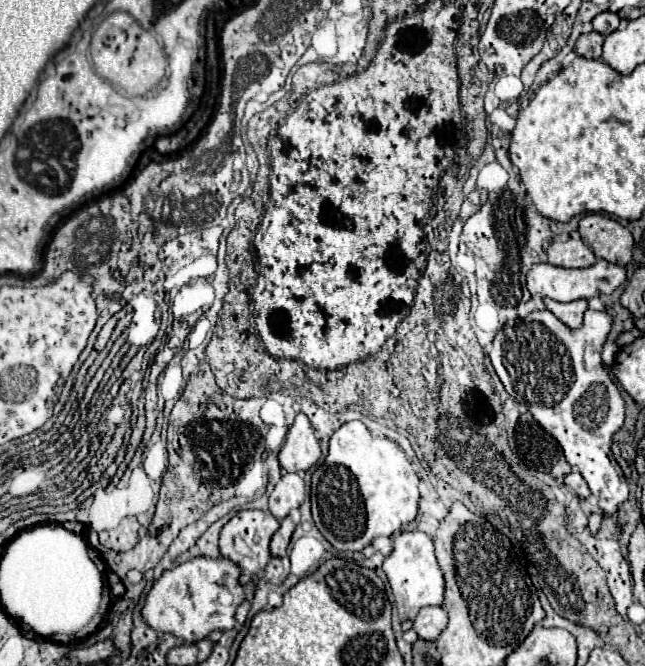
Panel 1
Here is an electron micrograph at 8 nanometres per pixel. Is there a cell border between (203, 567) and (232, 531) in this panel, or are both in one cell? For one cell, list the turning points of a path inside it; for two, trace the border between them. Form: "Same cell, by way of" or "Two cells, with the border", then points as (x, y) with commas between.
Two cells, with the border (220, 557), (228, 558), (229, 560), (235, 562), (237, 566), (239, 566), (241, 584), (247, 585), (248, 583), (255, 583)

